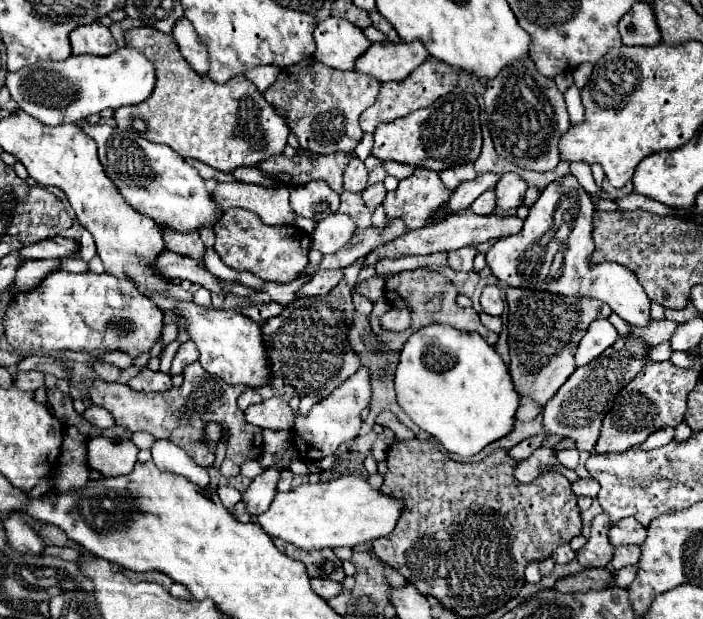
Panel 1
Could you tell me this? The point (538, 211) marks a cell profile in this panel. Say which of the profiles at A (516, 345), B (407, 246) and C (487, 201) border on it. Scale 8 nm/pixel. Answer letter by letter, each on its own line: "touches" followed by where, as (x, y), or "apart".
A: touches (564, 295)
B: touches (514, 233)
C: apart

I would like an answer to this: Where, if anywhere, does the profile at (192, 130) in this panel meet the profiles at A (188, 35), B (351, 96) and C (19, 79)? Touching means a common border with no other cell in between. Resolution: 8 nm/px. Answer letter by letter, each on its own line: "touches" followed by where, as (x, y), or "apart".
A: touches (185, 58)
B: touches (267, 100)
C: touches (155, 75)

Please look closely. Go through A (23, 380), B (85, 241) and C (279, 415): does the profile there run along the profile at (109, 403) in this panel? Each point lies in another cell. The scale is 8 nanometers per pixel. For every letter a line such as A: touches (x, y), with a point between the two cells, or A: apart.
A: apart
B: apart
C: touches (251, 423)

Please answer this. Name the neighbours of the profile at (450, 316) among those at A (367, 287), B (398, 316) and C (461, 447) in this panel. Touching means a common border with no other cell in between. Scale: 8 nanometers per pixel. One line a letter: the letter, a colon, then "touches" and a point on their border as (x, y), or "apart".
A: touches (383, 285)
B: touches (409, 314)
C: touches (453, 327)

